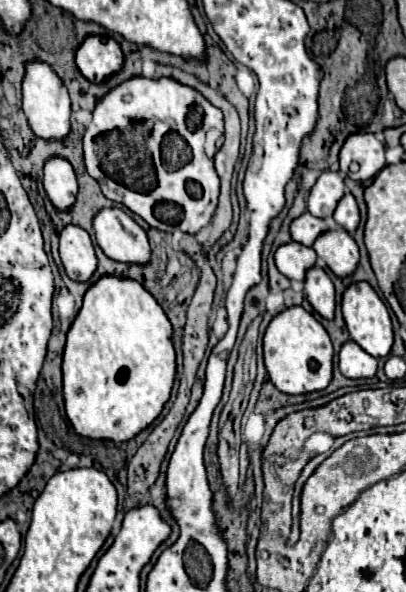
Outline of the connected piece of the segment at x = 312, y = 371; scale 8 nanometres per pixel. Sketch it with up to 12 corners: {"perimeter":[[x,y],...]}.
{"perimeter":[[302,307],[264,335],[270,381],[286,395],[324,391],[334,347]]}

